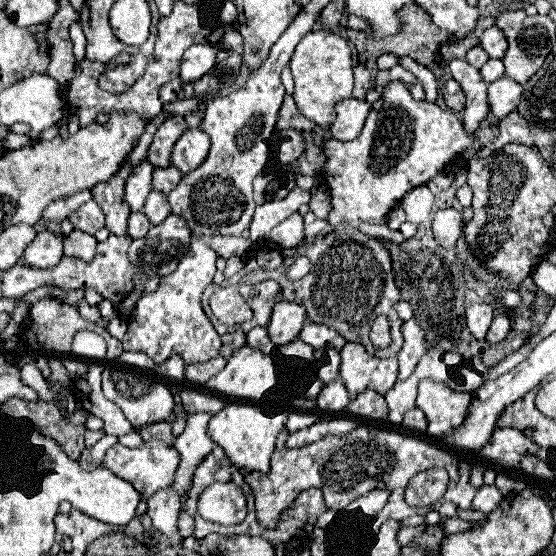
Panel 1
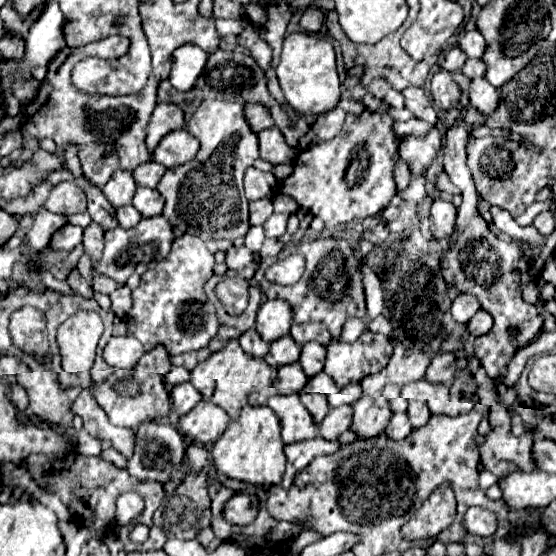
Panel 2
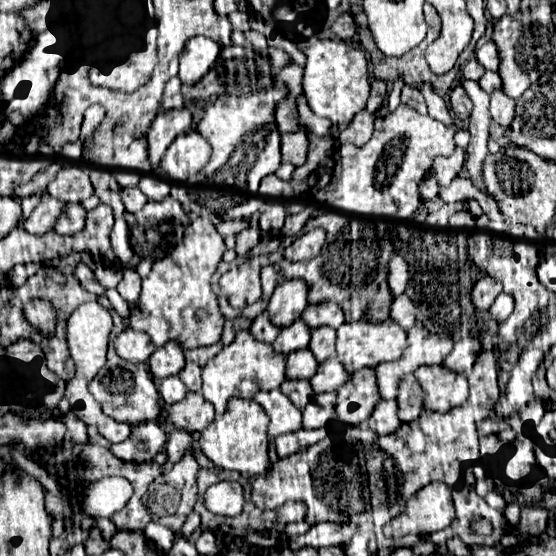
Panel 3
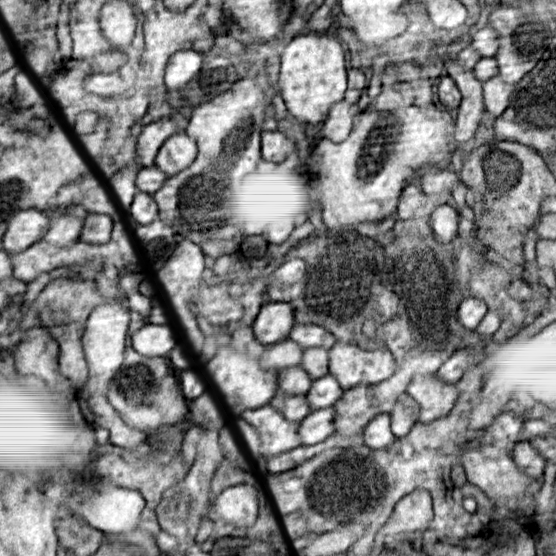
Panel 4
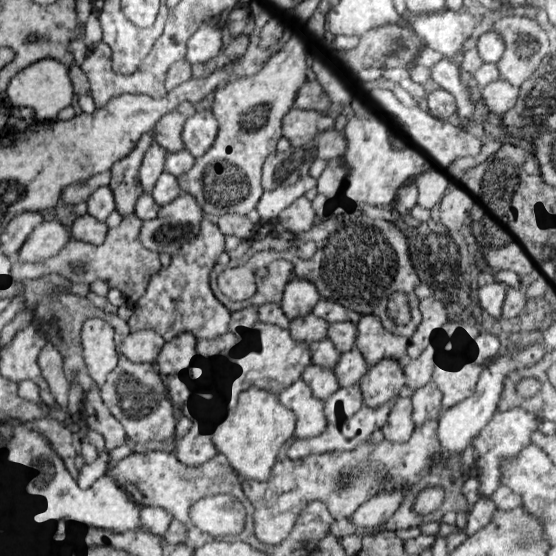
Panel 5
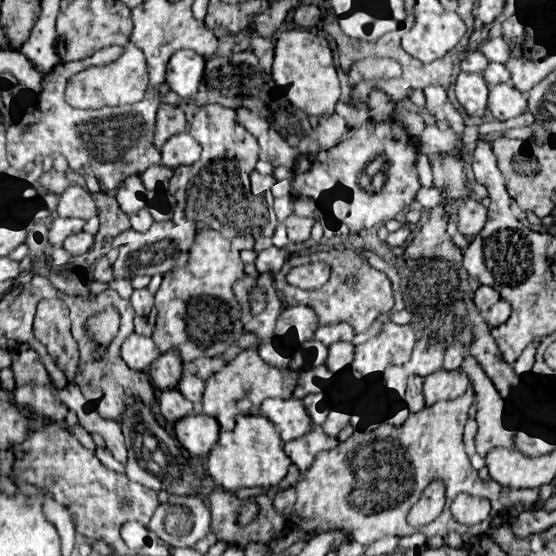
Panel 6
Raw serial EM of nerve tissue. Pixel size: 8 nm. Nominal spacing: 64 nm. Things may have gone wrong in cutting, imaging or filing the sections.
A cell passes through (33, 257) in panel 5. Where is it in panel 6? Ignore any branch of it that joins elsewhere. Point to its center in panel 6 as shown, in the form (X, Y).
(62, 229)

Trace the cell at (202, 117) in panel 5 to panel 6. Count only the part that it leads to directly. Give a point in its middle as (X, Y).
(183, 150)

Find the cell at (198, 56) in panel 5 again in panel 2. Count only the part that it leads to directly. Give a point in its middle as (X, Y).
(188, 60)

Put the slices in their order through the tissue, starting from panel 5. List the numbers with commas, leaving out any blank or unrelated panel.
5, 1, 4, 3, 2, 6

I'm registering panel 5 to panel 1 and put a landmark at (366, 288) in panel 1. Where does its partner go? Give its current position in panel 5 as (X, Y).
(377, 270)

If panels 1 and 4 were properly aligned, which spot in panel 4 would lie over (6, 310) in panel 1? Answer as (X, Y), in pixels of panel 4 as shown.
(20, 292)

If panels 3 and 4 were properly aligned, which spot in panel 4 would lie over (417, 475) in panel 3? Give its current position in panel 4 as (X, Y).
(404, 482)

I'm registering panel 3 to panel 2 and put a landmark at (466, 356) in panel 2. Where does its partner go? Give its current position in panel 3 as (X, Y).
(484, 346)

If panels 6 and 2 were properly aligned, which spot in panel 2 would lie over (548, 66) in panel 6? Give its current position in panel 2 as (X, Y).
(521, 62)

